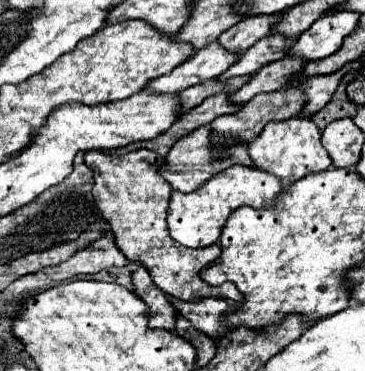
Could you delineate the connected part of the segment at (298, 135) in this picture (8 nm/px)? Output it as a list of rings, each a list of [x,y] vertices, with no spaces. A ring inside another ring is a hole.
[[[308,117],[270,121],[262,129],[262,133],[248,145],[248,155],[260,171],[272,173],[278,179],[288,179],[288,183],[296,183],[306,173],[318,173],[332,165],[330,155],[320,143],[320,129]]]

